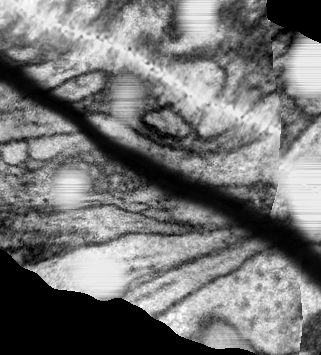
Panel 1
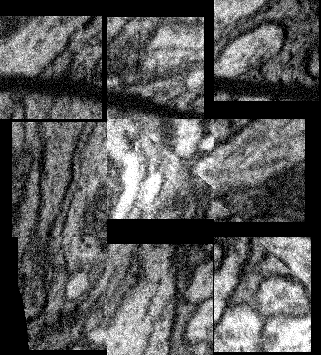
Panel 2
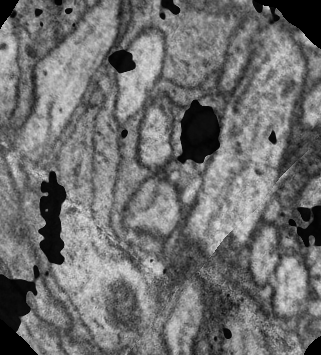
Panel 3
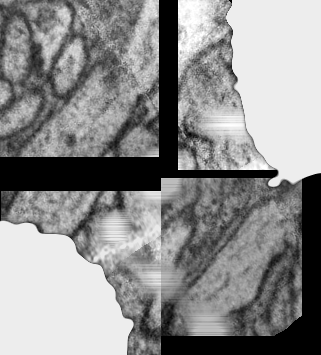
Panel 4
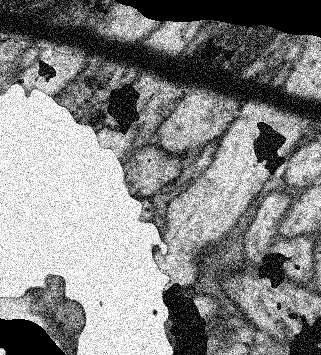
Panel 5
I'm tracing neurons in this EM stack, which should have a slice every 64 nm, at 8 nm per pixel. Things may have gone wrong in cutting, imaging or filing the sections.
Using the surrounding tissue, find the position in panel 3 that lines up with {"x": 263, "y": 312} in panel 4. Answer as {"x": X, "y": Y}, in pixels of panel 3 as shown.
{"x": 18, "y": 58}

